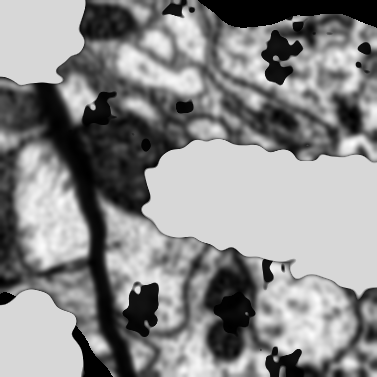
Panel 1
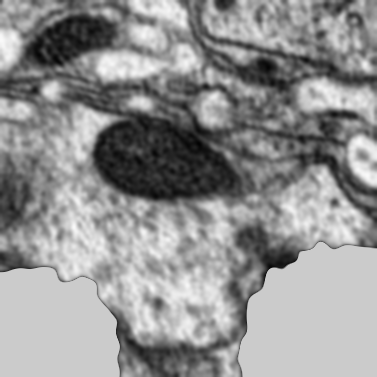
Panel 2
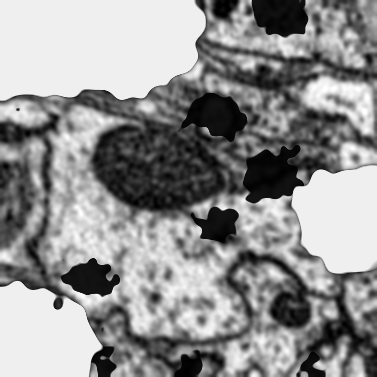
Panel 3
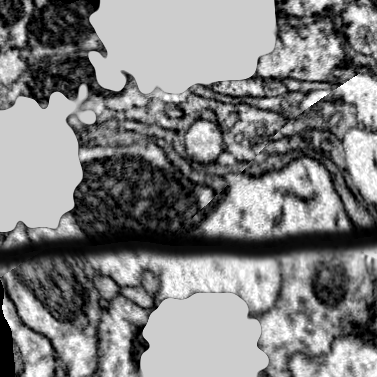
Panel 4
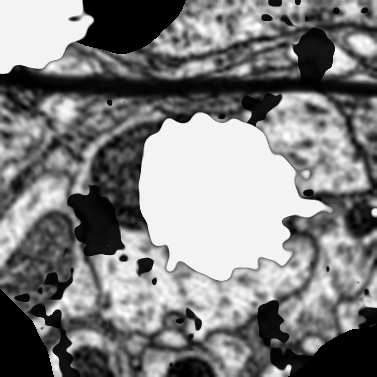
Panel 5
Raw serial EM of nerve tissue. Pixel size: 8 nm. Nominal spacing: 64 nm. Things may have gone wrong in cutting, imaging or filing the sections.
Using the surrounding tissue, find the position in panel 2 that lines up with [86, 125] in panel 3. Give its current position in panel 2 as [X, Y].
[86, 126]

